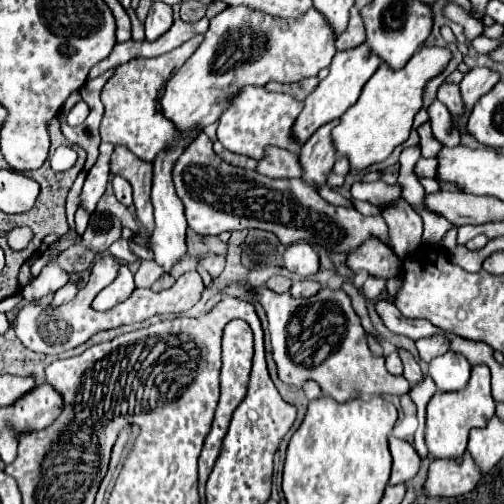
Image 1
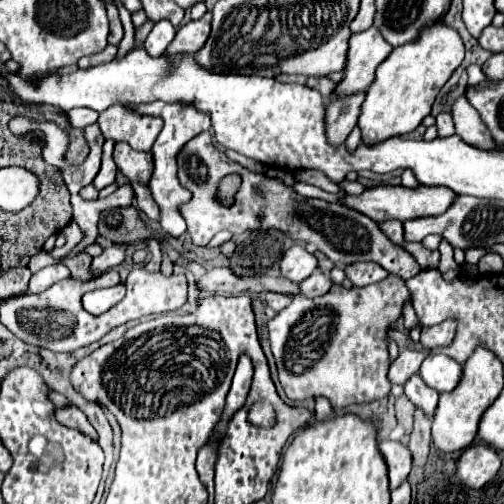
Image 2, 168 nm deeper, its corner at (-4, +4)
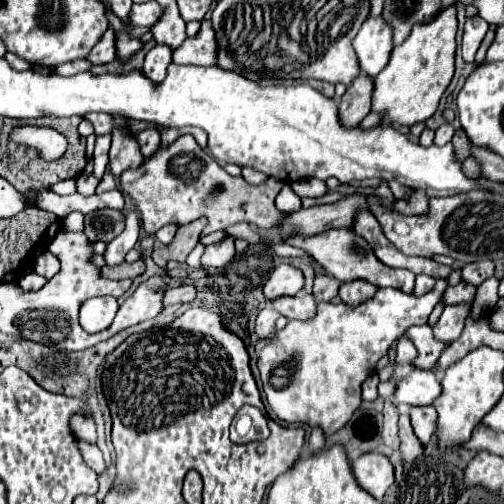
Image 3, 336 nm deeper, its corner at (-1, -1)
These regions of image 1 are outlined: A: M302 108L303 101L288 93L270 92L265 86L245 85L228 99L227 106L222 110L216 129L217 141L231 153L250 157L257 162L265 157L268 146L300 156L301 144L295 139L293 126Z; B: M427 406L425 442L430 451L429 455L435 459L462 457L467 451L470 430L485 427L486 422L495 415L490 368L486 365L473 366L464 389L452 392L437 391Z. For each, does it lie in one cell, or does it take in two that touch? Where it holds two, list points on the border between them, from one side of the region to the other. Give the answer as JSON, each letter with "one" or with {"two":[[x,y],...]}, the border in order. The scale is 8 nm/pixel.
{"A":"one","B":"one"}

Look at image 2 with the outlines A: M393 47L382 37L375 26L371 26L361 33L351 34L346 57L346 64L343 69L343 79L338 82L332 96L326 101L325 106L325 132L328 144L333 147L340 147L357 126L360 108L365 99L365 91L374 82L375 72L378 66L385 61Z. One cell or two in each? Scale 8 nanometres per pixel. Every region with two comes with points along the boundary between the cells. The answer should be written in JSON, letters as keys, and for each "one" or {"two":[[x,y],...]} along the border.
{"A":{"two":[[364,92],[355,92],[329,100]]}}

